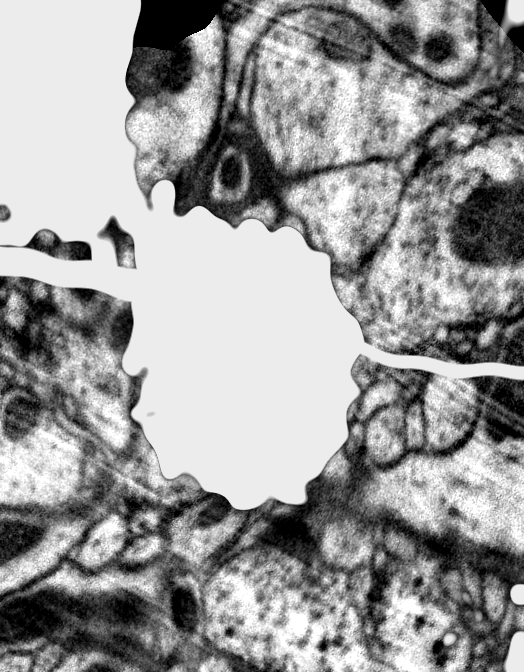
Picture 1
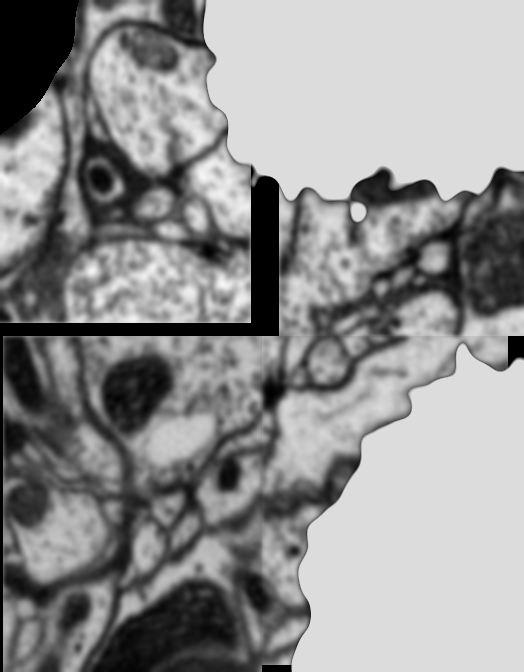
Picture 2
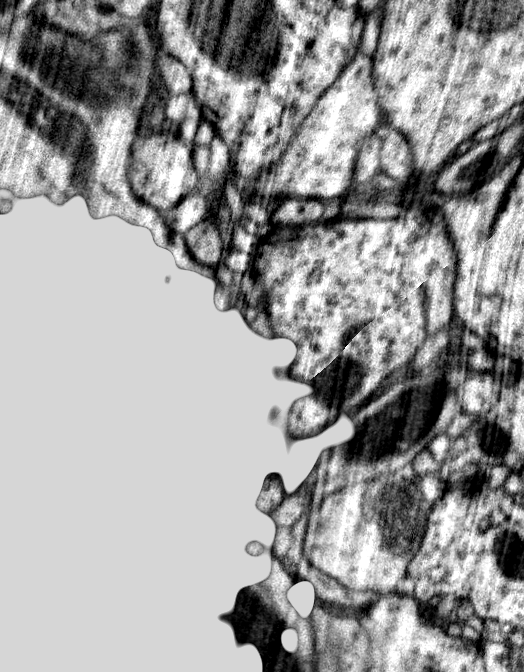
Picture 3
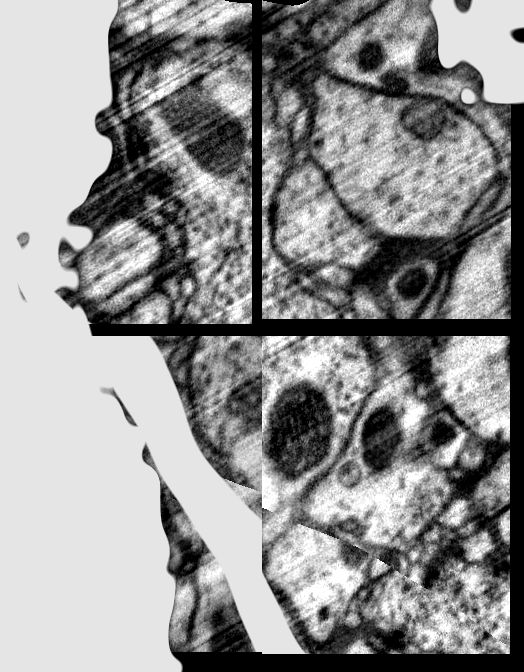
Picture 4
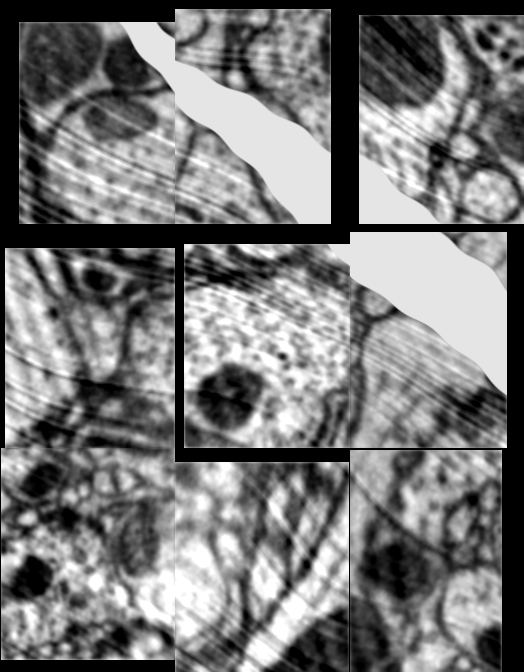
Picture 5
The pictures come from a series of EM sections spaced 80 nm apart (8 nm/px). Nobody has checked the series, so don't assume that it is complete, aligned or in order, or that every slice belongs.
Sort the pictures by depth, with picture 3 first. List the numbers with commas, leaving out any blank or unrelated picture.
3, 5, 2, 1, 4

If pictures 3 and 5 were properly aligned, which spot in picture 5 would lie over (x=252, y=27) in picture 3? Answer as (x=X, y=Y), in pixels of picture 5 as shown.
(x=386, y=48)

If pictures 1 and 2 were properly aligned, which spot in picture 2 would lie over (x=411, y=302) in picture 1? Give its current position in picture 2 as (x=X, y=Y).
(x=334, y=264)

